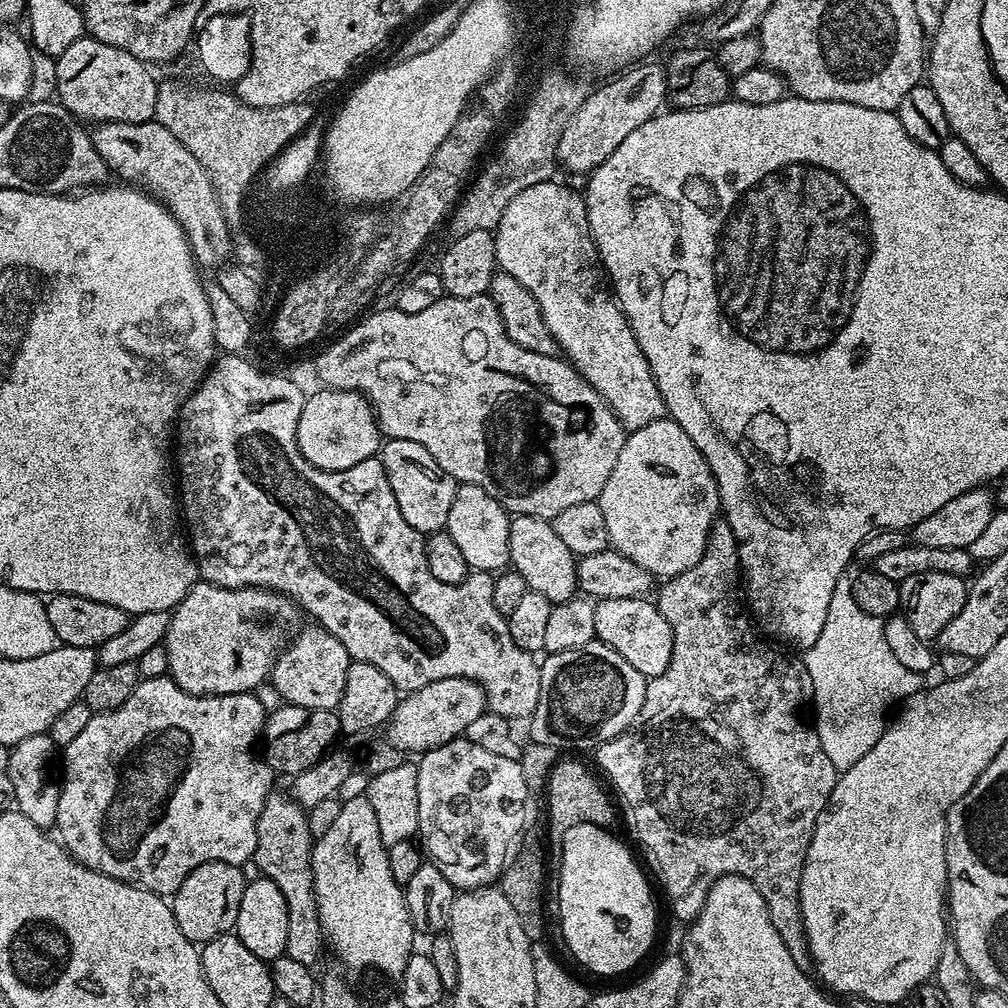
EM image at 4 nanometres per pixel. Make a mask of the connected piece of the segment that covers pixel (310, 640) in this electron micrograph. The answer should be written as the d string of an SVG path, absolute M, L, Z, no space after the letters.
M311 626L305 632L291 637L290 643L276 657L270 684L276 687L281 701L303 708L339 709L342 690L346 686L346 674L350 657L346 646L324 628Z

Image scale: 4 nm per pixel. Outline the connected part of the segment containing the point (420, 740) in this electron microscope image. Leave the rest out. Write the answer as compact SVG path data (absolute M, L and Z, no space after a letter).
M442 678L407 693L397 703L394 714L386 725L387 739L406 754L423 754L463 737L470 722L474 722L474 718L485 711L484 690L480 685L462 678Z

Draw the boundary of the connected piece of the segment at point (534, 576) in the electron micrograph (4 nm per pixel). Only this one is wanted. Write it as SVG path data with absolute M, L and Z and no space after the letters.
M513 515L508 521L510 526L510 554L511 567L526 582L528 591L543 594L550 598L553 604L561 604L573 599L577 595L576 566L578 557L563 544L562 538L554 530L550 520L543 520L537 516Z

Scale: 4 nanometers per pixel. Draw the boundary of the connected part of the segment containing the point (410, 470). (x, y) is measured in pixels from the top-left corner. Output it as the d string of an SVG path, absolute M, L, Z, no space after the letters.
M385 439L378 458L386 470L390 490L394 490L398 510L402 510L402 518L406 518L406 522L410 522L414 530L425 534L447 529L450 506L454 506L458 481L446 474L446 470L442 470L438 462L434 462L434 454L430 454L426 446L418 446L418 442Z

